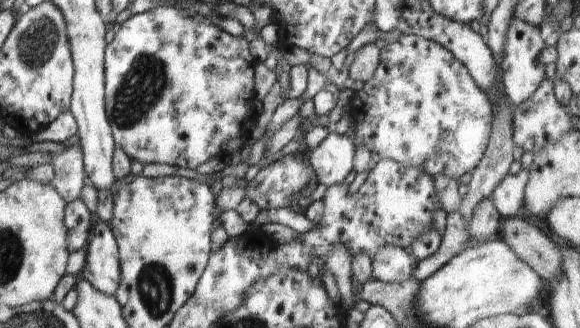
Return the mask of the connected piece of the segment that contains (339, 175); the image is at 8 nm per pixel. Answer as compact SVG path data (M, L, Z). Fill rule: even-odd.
M330 130L317 148L308 153L317 183L324 183L327 187L342 184L353 169L355 149L352 137Z

